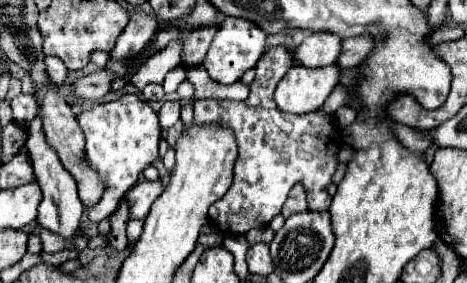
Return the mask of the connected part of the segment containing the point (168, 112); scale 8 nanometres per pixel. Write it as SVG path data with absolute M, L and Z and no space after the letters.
M165 102L159 112L161 128L171 128L179 120L179 112L181 112L181 102Z

